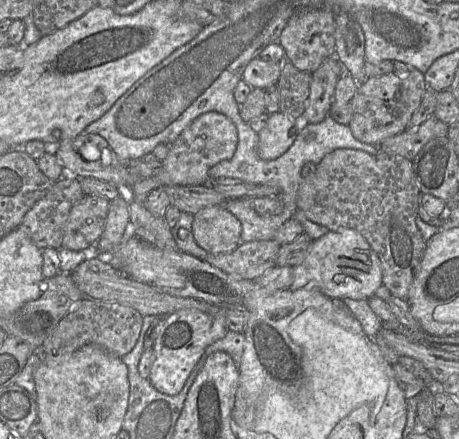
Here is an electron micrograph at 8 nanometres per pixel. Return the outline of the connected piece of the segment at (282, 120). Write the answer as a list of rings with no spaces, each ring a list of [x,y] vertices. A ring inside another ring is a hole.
[[[280,111],[269,115],[265,126],[258,132],[258,156],[263,160],[280,157],[294,143],[297,134],[296,120]]]

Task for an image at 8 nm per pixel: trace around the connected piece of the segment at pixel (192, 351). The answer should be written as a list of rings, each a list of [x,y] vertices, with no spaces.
[[[180,309],[161,317],[153,344],[153,363],[148,379],[156,390],[173,396],[182,390],[207,347],[222,339],[228,328],[225,310],[208,314],[197,309]]]

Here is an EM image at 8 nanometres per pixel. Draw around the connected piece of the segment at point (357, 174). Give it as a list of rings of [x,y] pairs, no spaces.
[[[341,148],[325,155],[316,164],[315,172],[302,178],[296,204],[298,210],[302,211],[308,220],[325,226],[329,231],[338,229],[358,231],[378,255],[382,268],[382,284],[392,295],[407,300],[427,245],[416,224],[420,194],[411,160],[383,151],[370,154],[362,150]]]

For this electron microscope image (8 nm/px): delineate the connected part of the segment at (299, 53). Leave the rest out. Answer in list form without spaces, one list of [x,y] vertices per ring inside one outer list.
[[[302,9],[291,16],[282,30],[278,43],[284,49],[284,58],[298,70],[313,73],[323,61],[335,56],[335,19],[329,9]]]

